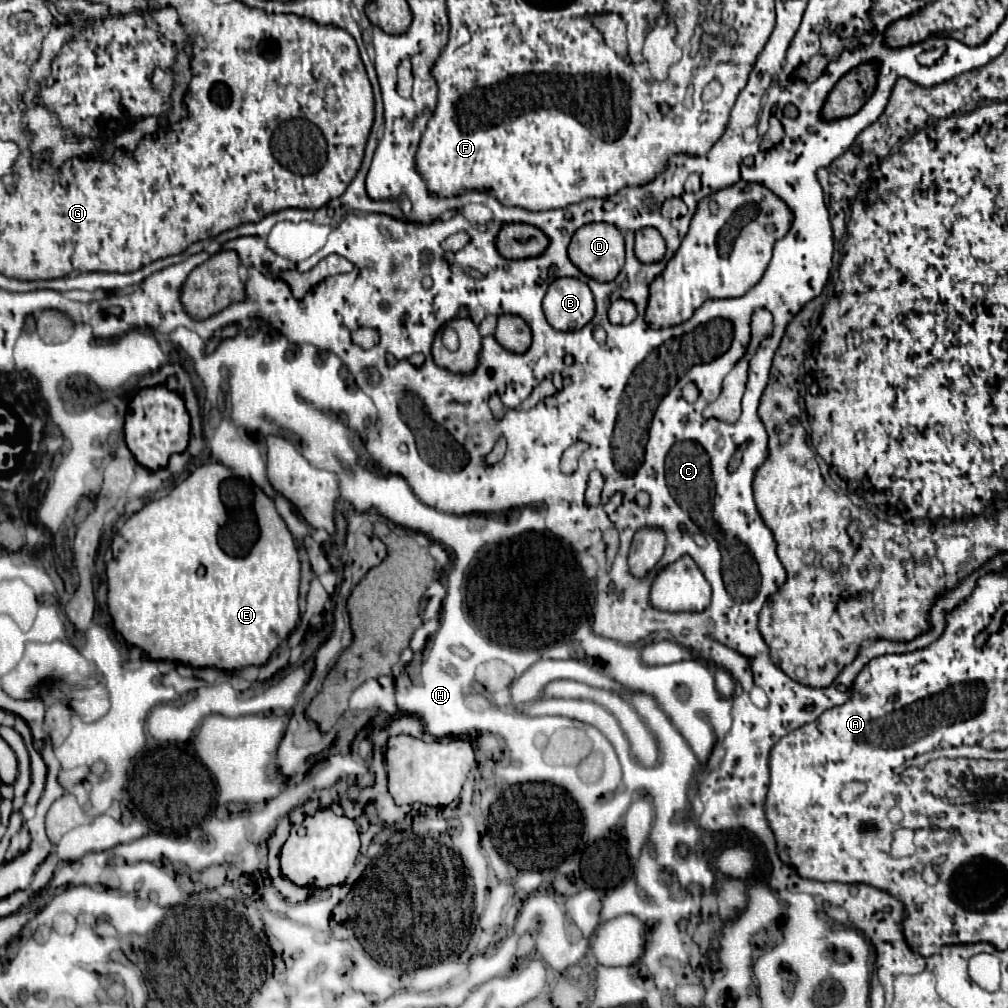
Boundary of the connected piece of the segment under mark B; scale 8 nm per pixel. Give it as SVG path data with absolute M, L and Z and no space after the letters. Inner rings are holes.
M556 278L544 296L544 314L556 330L580 330L594 316L594 296L578 278Z

